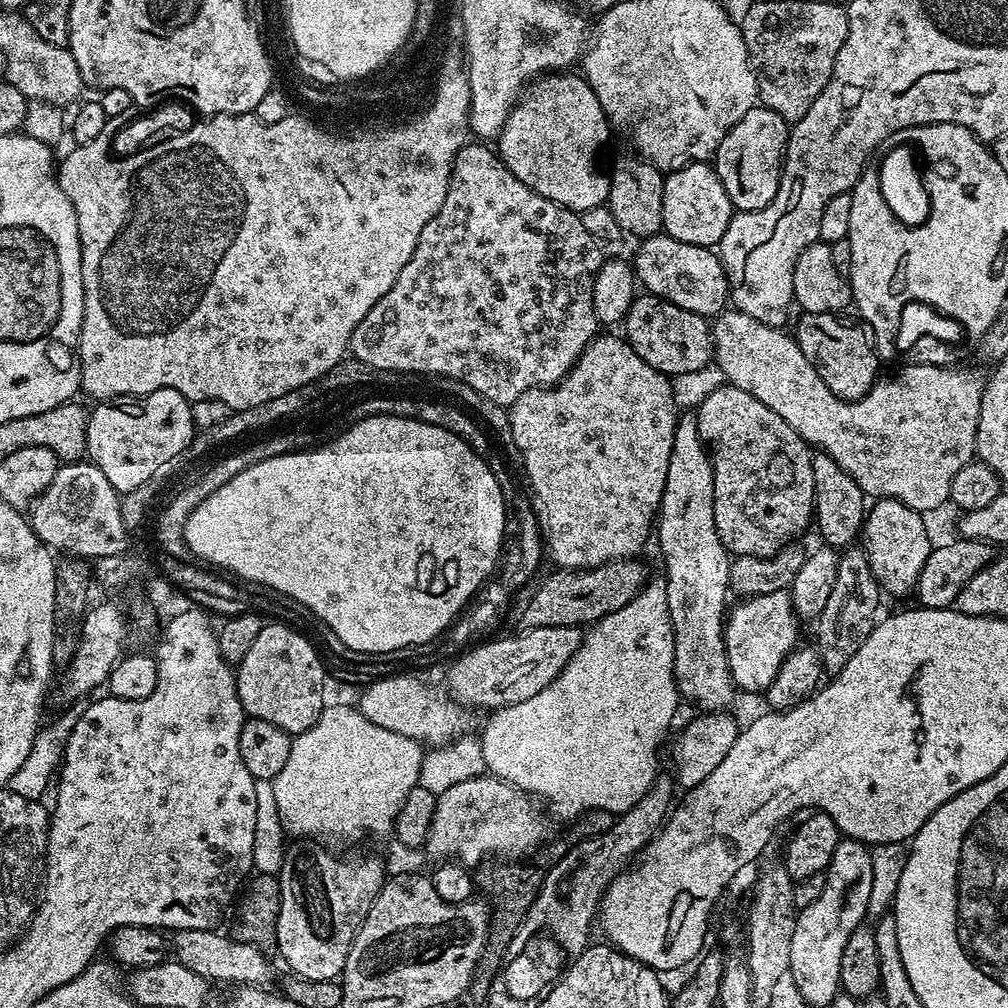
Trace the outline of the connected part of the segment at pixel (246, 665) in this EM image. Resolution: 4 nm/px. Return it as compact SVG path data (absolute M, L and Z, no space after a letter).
M283 622L265 623L262 634L254 638L235 674L238 698L245 713L253 720L274 722L274 726L286 730L293 738L310 730L326 706L324 661L303 634Z

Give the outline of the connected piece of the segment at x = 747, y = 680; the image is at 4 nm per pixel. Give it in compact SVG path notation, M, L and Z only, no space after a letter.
M784 590L749 596L733 612L731 609L727 613L724 649L728 655L732 681L741 693L767 693L770 682L774 682L774 674L778 674L782 662L797 647L800 627L802 624L792 605L791 595Z

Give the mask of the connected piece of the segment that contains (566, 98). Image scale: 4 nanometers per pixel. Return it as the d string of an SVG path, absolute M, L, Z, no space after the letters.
M546 74L527 87L526 95L512 108L512 113L508 115L504 129L500 132L498 155L510 174L518 178L518 182L526 182L526 186L542 194L542 198L561 208L571 208L579 214L599 204L608 203L608 176L600 173L600 168L596 165L596 151L610 133L610 125L594 90L583 75L568 75L572 74Z

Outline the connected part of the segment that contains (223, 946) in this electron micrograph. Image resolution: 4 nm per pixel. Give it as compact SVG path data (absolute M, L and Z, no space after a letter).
M175 929L170 936L170 952L182 966L194 970L194 974L209 982L225 980L231 986L264 986L272 976L272 968L264 957L267 955L261 949L233 939L231 935L223 936L220 930Z

